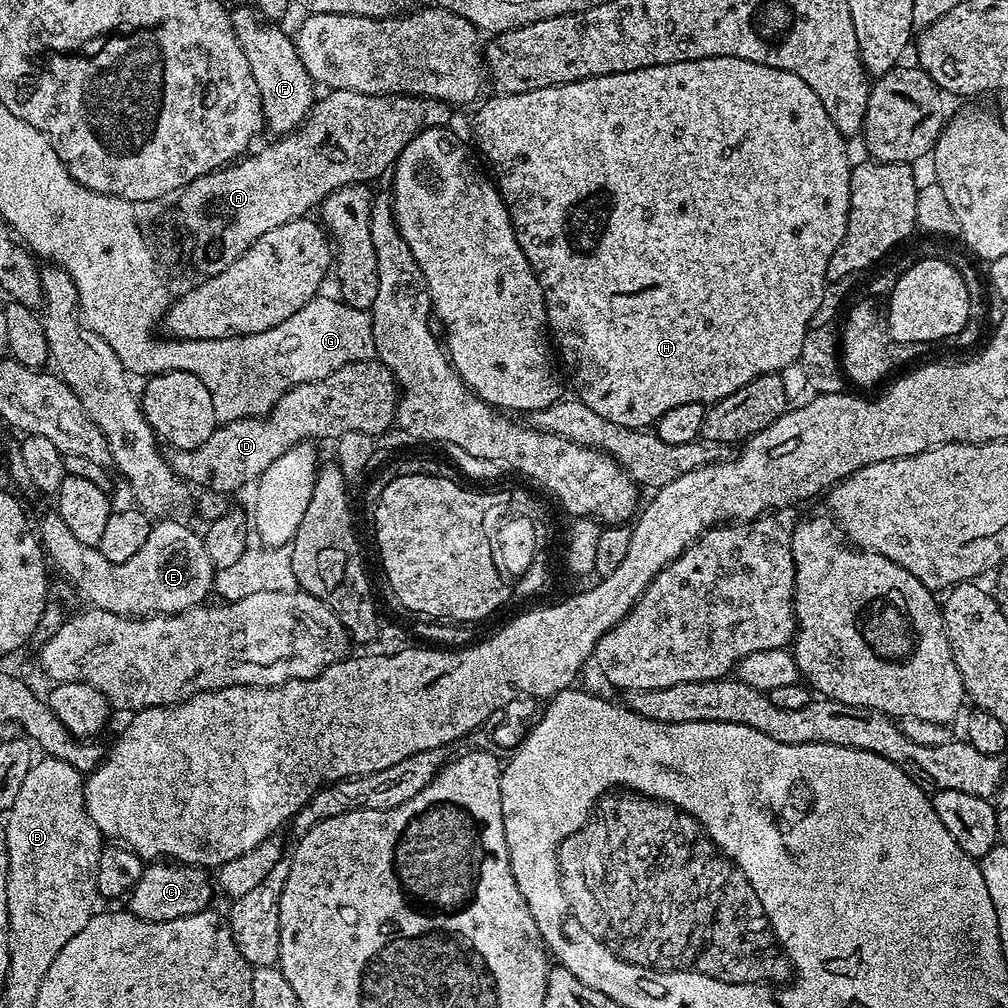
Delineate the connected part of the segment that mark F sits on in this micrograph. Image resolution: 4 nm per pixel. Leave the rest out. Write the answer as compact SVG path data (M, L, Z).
M255 7L248 8L232 8L230 15L232 17L232 29L234 34L240 37L240 45L246 54L246 62L250 62L250 74L254 74L254 82L258 82L258 94L262 98L262 110L264 111L264 122L267 131L272 134L287 134L300 126L300 123L308 117L308 111L312 109L314 103L314 95L312 96L312 88L314 82L310 78L310 74L306 70L306 66L302 66L302 62L298 58L295 39L291 35L288 36L280 29L281 25L276 22L269 22L263 19Z

